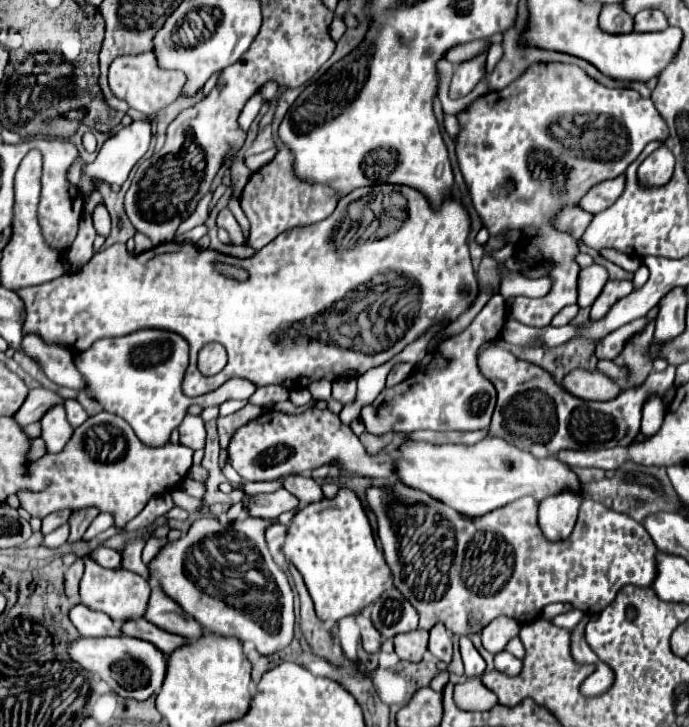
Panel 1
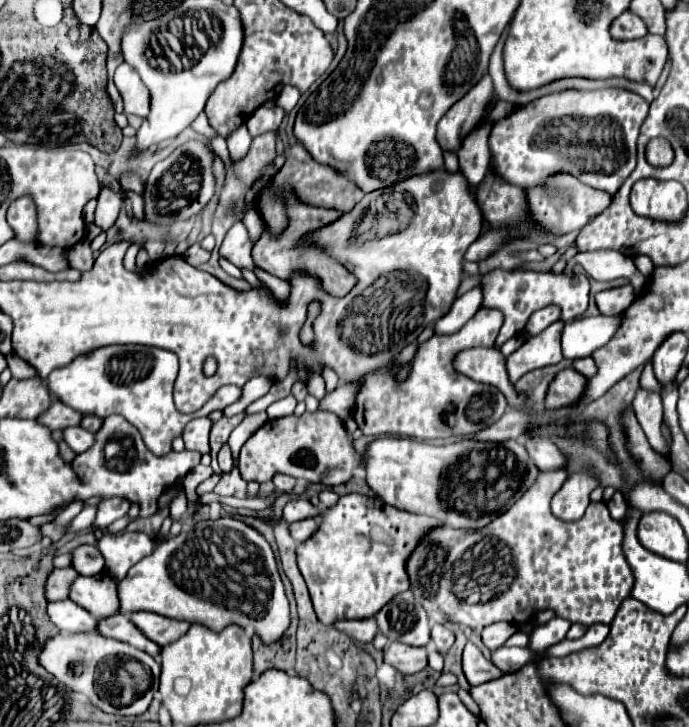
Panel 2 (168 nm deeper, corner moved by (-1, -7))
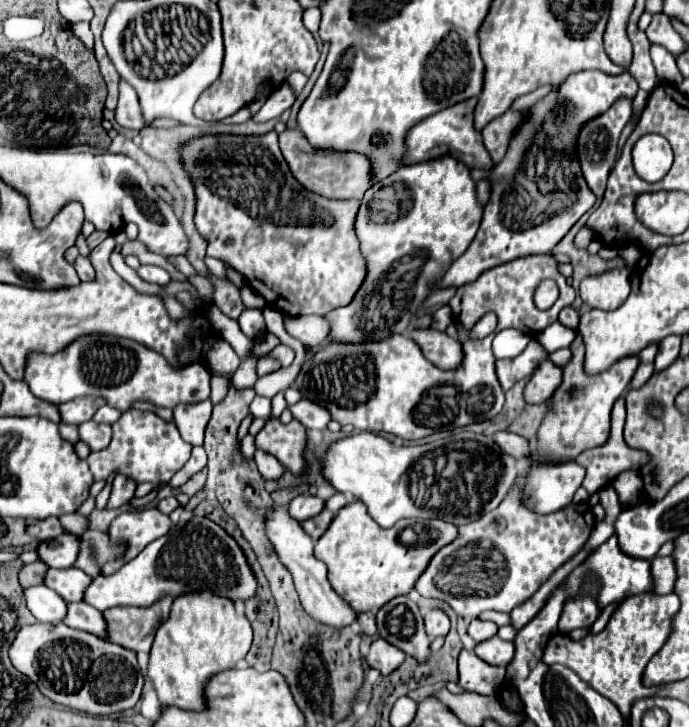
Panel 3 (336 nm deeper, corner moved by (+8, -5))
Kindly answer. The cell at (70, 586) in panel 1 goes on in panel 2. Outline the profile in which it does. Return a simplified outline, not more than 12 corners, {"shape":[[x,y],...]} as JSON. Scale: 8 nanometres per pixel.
{"shape":[[70,567],[52,569],[46,579],[46,599],[68,597],[78,573]]}

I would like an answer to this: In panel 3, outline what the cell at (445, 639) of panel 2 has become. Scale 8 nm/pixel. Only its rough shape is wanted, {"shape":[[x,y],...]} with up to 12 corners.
{"shape":[[433,609],[425,615],[431,639],[449,633],[449,617]]}

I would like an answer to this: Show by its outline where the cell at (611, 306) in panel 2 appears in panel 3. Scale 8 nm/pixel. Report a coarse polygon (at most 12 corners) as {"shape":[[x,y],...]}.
{"shape":[[629,269],[585,277],[581,299],[617,309],[629,297]]}

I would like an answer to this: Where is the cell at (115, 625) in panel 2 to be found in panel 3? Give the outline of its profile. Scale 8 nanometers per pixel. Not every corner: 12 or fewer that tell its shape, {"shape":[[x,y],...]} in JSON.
{"shape":[[69,603],[65,625],[107,637],[101,611]]}

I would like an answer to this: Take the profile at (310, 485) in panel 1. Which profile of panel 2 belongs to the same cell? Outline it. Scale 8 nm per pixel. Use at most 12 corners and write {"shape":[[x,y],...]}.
{"shape":[[274,473],[272,483],[280,491],[290,491],[296,479],[290,475]]}

